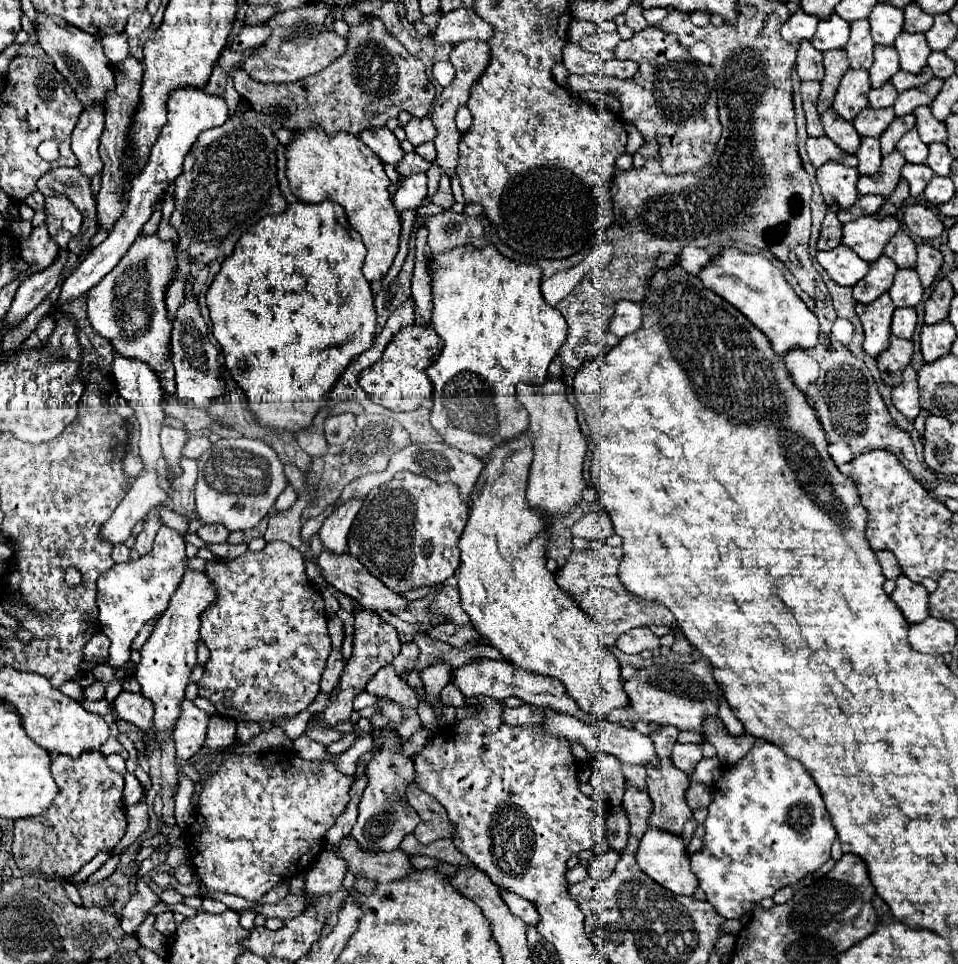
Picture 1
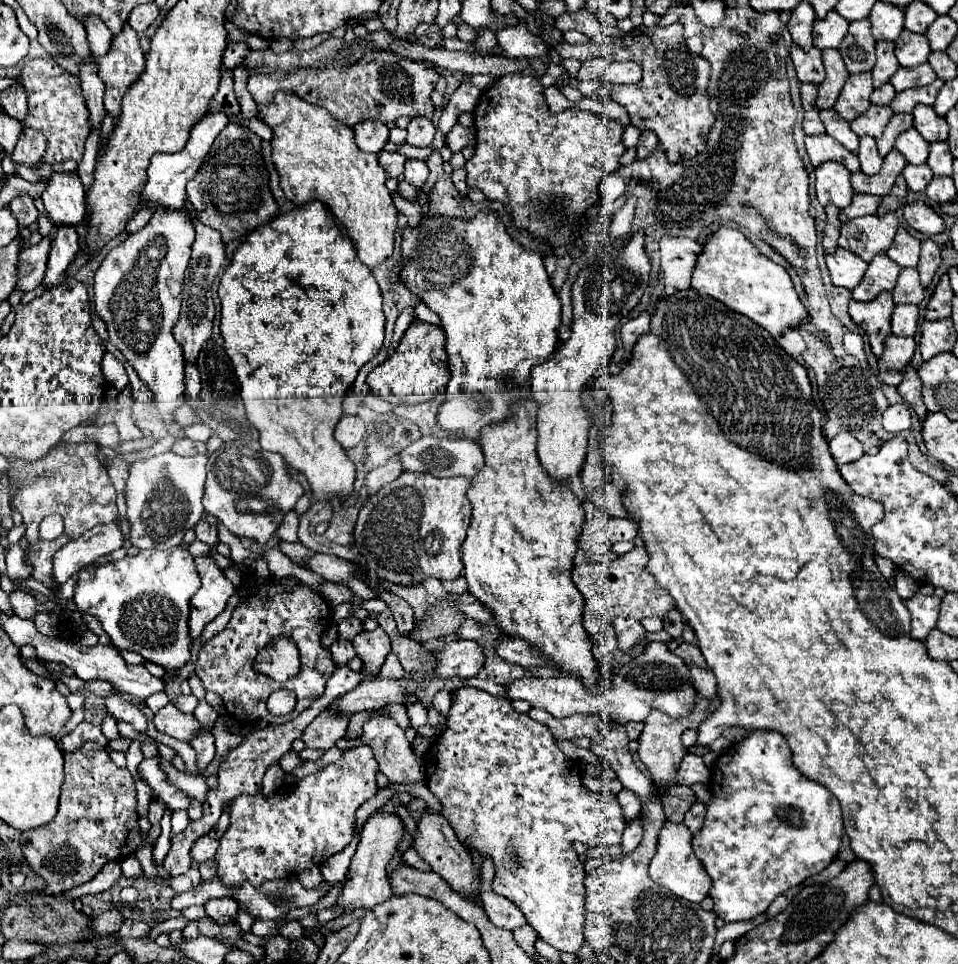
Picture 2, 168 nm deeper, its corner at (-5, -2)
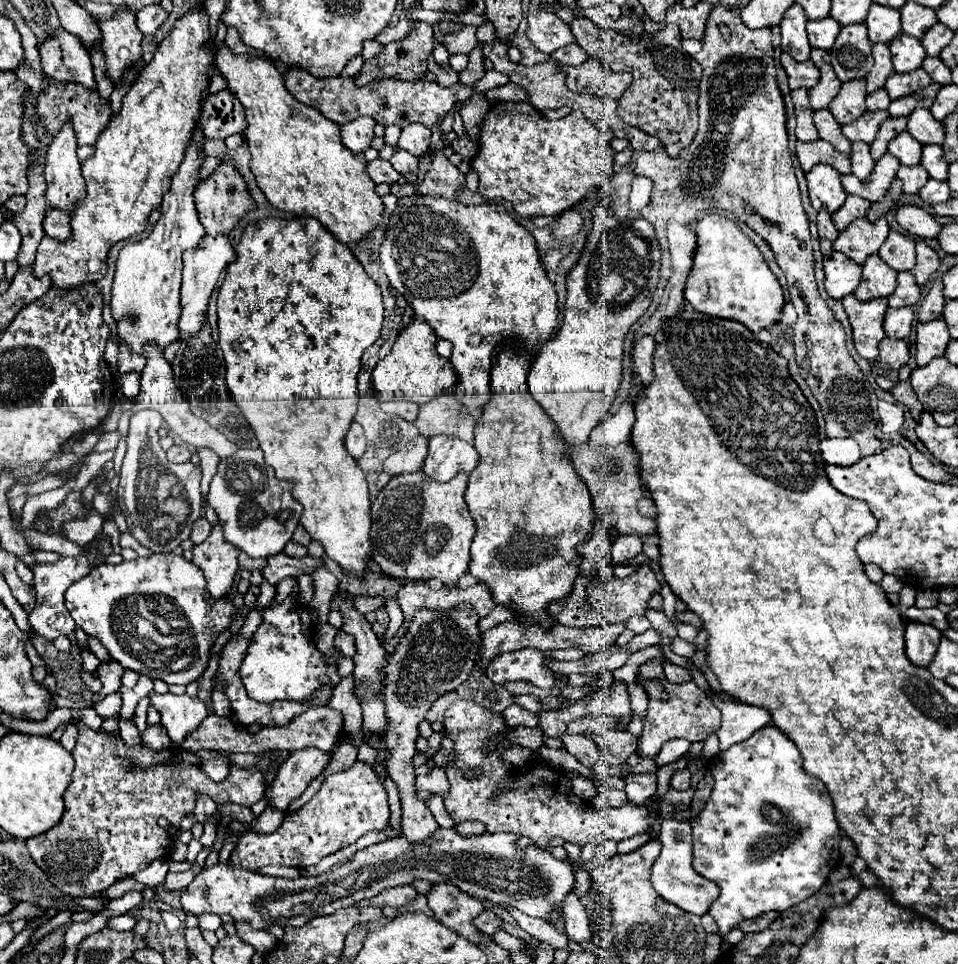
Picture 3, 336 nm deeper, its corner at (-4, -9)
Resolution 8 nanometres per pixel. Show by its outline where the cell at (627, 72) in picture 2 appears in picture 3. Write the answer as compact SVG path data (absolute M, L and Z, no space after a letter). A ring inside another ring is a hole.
M608 73L608 79L600 89L600 95L610 99L620 99L620 95L628 89L630 81L632 81L630 73Z

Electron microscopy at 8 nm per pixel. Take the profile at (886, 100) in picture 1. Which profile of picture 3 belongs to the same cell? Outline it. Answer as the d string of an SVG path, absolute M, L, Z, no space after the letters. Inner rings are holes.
M878 89L878 91L874 91L872 95L868 95L868 97L866 97L866 105L868 105L870 111L876 111L876 109L888 109L890 97L888 97L886 89Z

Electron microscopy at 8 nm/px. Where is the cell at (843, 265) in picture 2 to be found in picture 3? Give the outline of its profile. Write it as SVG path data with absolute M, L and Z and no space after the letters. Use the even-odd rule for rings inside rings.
M834 251L830 257L824 259L824 271L826 271L826 293L832 299L844 299L846 295L852 295L862 275L862 267L838 251Z

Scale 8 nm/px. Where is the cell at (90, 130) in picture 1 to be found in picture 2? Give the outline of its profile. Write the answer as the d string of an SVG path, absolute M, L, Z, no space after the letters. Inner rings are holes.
M81 62L79 78L81 78L81 88L83 88L87 108L91 112L91 126L97 126L103 122L103 118L107 114L107 110L103 106L105 86L103 86L101 78L97 76L97 64L95 62Z

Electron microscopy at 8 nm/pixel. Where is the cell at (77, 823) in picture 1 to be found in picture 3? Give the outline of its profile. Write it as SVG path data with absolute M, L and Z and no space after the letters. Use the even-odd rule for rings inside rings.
M78 723L80 735L72 757L76 761L72 781L64 793L64 815L56 827L42 833L40 837L26 839L26 847L34 863L48 875L50 883L64 895L70 897L94 897L96 893L110 887L114 881L122 877L132 877L138 871L146 869L150 861L158 857L168 857L172 849L172 841L168 831L158 827L156 819L166 817L170 825L180 827L180 821L186 813L194 809L196 793L208 793L216 803L238 803L238 805L254 805L264 795L264 777L254 769L242 769L238 765L230 765L230 775L222 783L214 783L202 769L200 759L194 753L184 753L180 747L152 751L142 743L128 748L120 734L110 737L106 731L92 731Z

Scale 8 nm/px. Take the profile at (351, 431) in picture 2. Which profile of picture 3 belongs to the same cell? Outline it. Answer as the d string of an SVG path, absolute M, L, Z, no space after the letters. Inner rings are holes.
M352 423L348 433L346 433L346 439L344 439L344 445L348 449L348 453L358 459L364 451L366 451L366 439L364 439L364 429L360 423Z

